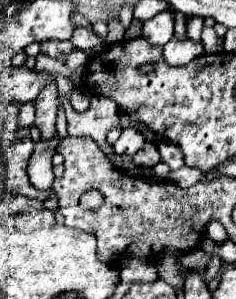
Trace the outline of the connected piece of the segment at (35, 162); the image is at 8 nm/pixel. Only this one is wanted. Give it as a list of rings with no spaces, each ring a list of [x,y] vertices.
[[[37,142],[37,148],[29,160],[27,166],[27,174],[29,174],[29,182],[37,188],[37,190],[47,190],[51,188],[55,176],[53,176],[53,166],[51,166],[51,156],[55,154],[55,150],[45,150],[43,142]]]

